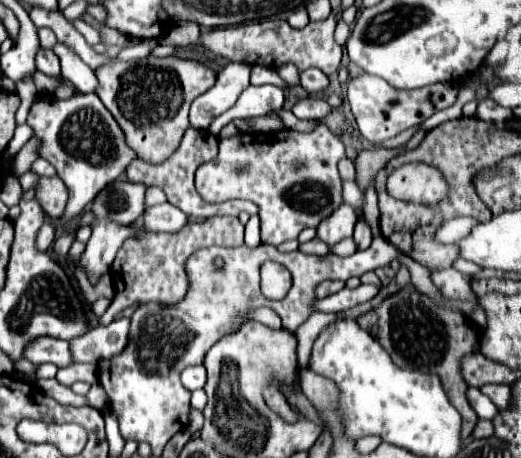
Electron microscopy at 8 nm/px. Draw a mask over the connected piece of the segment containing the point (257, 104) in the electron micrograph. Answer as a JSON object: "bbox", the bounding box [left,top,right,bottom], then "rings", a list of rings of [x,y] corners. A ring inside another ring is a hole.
{"bbox":[208,85,284,136],"rings":[[[250,85],[248,89],[242,91],[238,103],[219,115],[212,121],[208,132],[218,136],[223,127],[234,119],[250,119],[250,117],[262,117],[270,111],[280,109],[284,103],[284,93],[276,85],[260,85],[254,87]]]}

